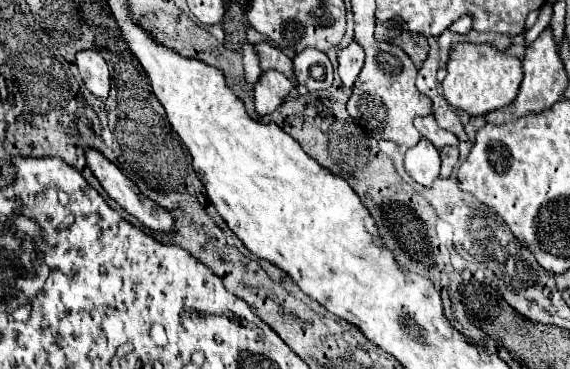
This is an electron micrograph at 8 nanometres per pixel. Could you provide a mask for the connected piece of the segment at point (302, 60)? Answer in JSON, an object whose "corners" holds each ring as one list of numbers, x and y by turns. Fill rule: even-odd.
{"corners":[[306,48,306,50,298,52,296,58,294,58,294,74,296,74,298,82,304,84,310,92,312,90,326,90,326,88,332,86,332,64,330,64,328,56,324,52,320,52,320,50],[316,64,324,66,324,70,326,70,324,80,314,80,310,76,310,68,316,66]]}

